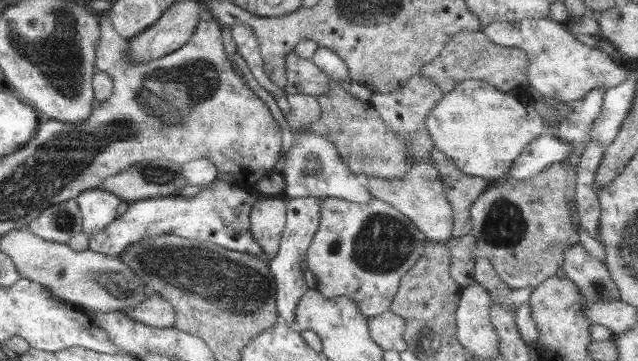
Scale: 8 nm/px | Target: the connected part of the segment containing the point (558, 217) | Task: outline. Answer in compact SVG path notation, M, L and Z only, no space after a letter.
M567 160L554 162L549 165L549 167L545 168L545 170L539 171L539 173L535 174L529 179L505 179L496 181L496 183L492 184L490 188L486 189L483 193L479 195L479 198L473 202L471 206L470 219L472 224L472 234L475 235L475 239L477 239L477 248L480 254L487 258L489 262L491 262L491 266L493 266L495 272L497 272L497 276L509 287L513 289L522 289L527 287L535 288L541 281L555 275L561 265L563 264L563 252L569 248L569 246L573 246L573 244L580 244L579 242L579 231L577 231L577 227L575 227L575 223L571 221L571 212L573 209L569 207L569 200L574 198L576 195L576 172Z

